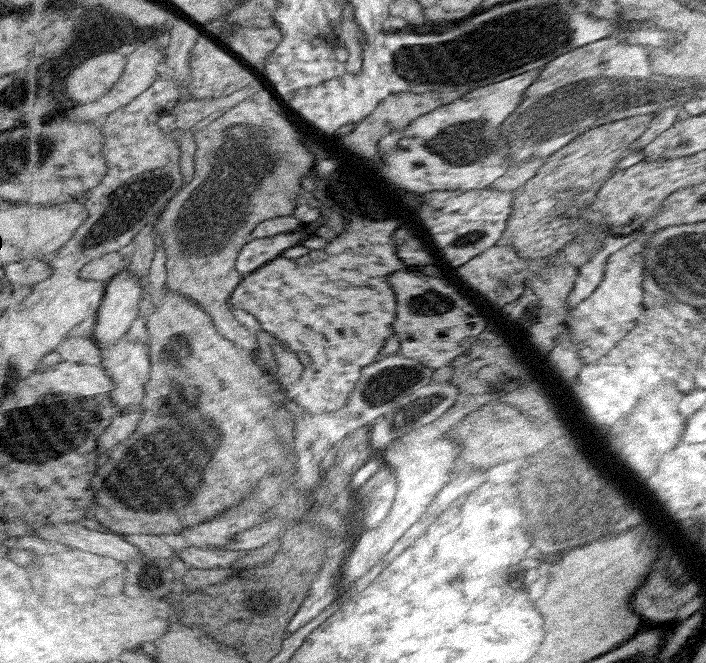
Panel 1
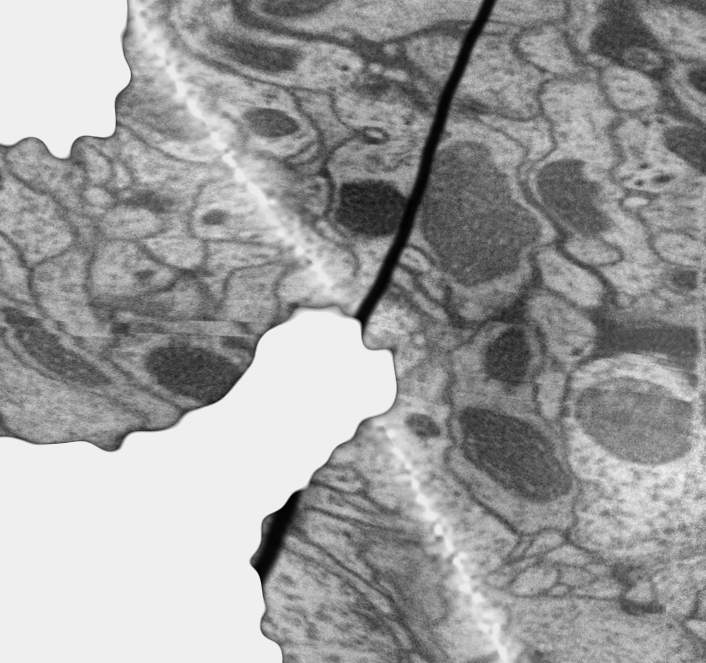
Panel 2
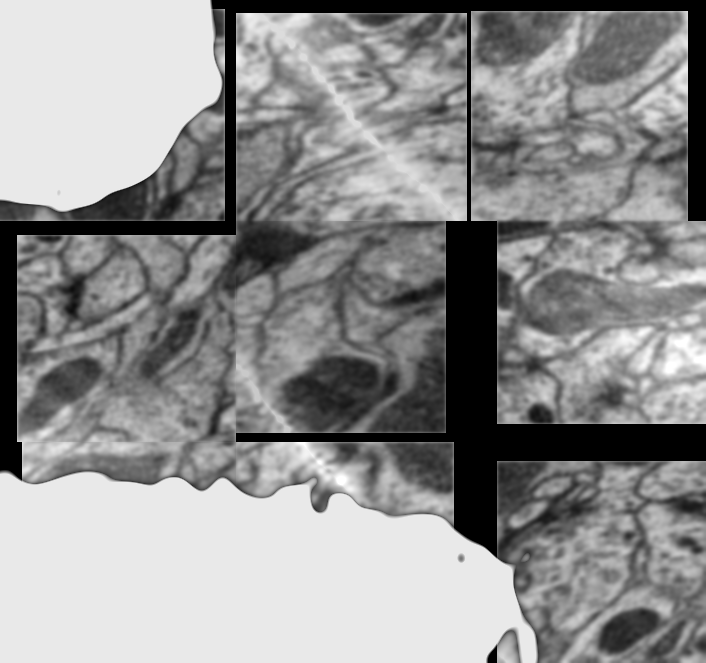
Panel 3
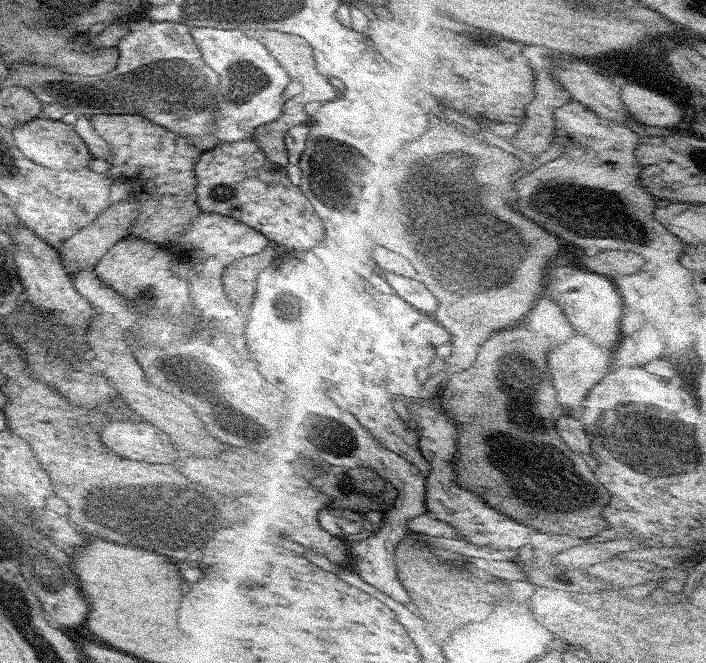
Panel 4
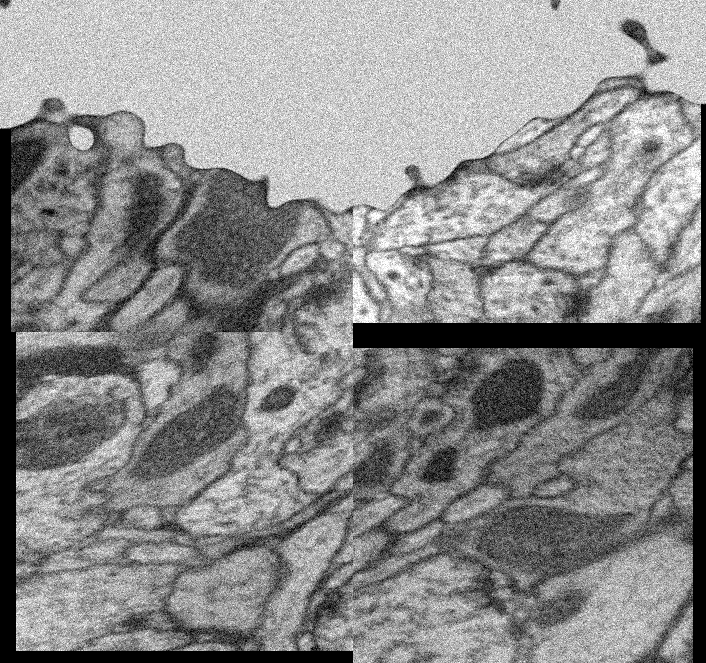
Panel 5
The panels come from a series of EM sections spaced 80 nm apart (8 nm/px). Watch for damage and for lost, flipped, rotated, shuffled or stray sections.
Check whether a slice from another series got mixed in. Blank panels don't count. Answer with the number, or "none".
none

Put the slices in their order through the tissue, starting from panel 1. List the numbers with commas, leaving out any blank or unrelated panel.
1, 4, 3, 2, 5

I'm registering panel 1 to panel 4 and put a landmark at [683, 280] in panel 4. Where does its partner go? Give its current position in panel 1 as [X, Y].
[48, 287]

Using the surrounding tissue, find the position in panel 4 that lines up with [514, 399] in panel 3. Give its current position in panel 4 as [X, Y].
[244, 178]

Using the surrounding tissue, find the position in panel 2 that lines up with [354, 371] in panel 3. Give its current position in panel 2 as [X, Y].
[551, 179]

